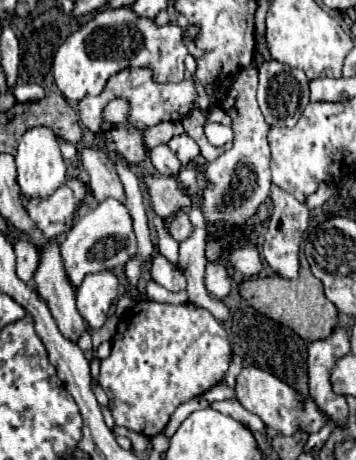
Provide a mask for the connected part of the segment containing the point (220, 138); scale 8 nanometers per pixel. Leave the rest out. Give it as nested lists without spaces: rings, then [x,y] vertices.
[[[206,122],[206,138],[214,146],[224,146],[224,144],[228,144],[232,140],[232,128],[224,126],[224,124]]]

